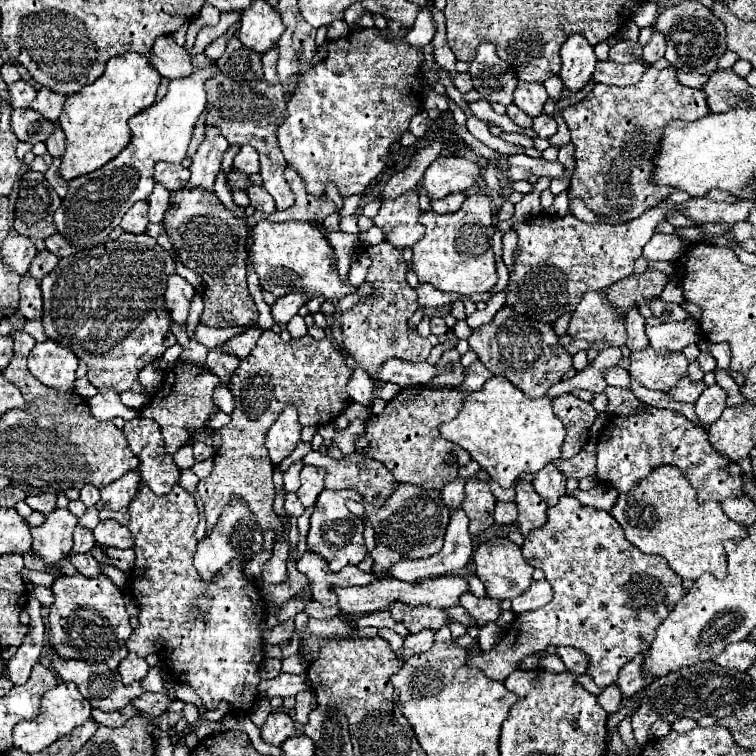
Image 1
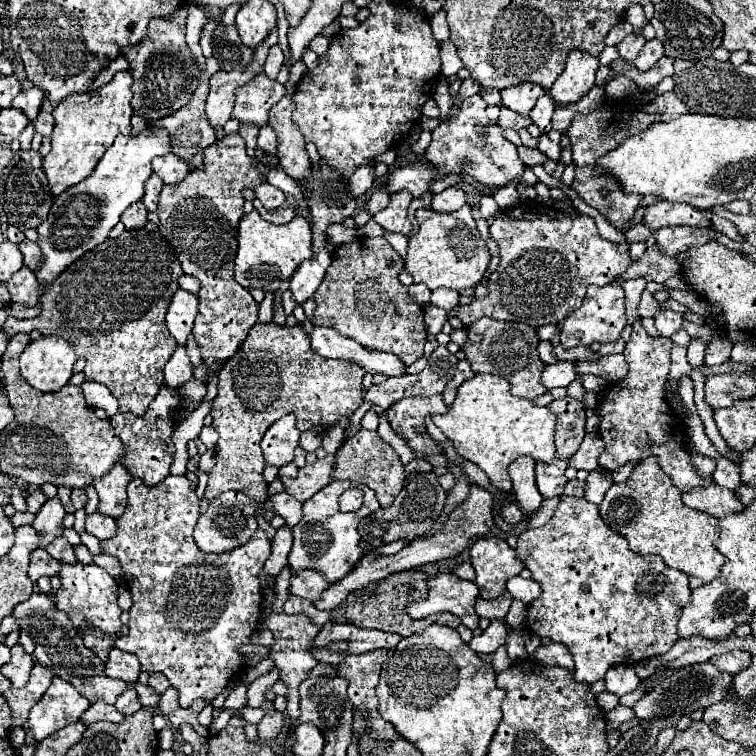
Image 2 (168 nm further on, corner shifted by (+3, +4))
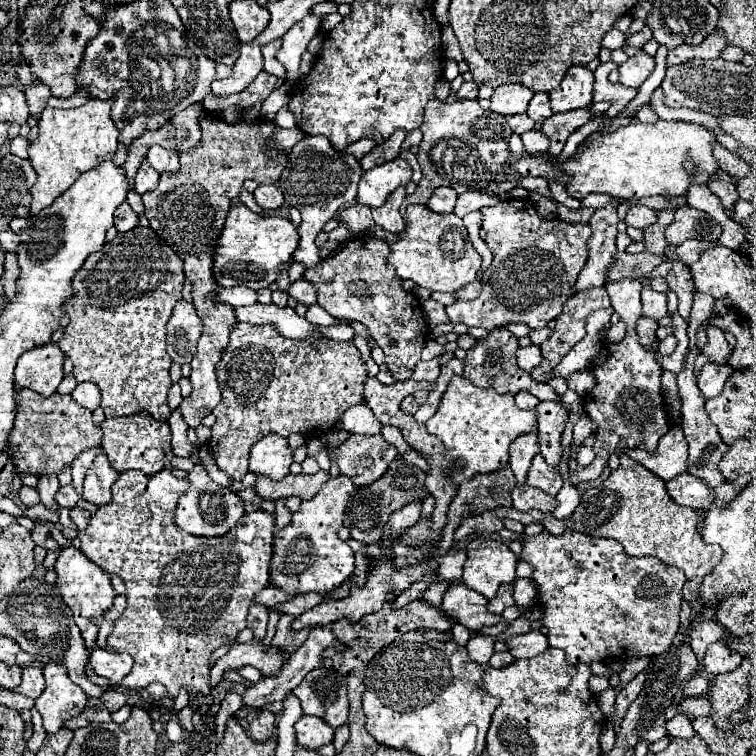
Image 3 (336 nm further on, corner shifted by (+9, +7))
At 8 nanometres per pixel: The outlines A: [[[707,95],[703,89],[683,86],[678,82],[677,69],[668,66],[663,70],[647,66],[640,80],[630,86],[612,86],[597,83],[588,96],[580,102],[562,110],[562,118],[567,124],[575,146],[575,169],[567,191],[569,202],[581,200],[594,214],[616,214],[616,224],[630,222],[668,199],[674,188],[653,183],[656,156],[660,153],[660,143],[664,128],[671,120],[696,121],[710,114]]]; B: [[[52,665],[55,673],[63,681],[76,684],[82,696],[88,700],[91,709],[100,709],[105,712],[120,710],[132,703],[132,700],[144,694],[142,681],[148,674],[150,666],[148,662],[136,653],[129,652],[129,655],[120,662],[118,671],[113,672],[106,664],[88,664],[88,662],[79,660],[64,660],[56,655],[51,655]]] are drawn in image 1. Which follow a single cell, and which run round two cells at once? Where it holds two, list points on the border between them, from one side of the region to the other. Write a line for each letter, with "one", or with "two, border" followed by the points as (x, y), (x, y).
A: one
B: two, border (118, 671), (117, 674), (125, 685), (135, 680), (141, 681)

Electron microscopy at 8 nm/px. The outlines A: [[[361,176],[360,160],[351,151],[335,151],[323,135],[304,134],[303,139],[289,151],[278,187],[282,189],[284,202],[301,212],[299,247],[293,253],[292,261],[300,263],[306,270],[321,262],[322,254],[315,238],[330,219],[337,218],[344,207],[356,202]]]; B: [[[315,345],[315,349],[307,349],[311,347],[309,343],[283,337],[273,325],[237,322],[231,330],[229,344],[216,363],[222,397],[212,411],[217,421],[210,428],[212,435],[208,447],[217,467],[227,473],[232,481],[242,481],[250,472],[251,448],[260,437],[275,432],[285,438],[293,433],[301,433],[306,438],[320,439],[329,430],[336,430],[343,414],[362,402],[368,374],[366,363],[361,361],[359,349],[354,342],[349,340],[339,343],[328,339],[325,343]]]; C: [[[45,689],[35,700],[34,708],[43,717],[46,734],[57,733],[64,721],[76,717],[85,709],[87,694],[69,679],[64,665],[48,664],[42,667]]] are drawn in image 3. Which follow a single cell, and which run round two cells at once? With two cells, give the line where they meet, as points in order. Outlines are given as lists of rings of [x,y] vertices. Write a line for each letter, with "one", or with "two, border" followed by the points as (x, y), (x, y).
A: one
B: one
C: one

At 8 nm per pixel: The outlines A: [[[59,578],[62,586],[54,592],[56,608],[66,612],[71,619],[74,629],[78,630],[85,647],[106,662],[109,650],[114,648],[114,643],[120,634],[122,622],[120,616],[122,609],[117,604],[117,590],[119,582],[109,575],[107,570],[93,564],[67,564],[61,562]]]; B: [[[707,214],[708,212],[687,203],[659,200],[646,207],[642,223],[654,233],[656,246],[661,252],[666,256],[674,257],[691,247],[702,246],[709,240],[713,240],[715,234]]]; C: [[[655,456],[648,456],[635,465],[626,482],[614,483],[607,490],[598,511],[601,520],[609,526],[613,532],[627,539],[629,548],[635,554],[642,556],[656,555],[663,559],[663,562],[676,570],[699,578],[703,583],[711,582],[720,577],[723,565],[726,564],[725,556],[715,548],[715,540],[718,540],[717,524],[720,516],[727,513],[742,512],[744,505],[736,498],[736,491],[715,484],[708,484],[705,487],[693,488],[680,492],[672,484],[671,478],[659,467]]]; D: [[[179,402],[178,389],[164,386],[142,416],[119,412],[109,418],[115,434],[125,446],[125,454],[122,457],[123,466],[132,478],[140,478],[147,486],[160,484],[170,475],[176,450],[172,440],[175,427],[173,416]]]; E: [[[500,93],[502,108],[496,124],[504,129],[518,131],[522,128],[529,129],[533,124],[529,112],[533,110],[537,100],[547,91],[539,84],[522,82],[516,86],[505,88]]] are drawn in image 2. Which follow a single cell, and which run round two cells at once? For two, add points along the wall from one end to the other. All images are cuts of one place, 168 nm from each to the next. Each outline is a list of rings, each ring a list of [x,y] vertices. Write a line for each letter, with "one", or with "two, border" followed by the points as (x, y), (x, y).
A: one
B: two, border (710, 227), (686, 224), (667, 225), (659, 228), (654, 233)
C: two, border (682, 493), (680, 499), (686, 505), (709, 513), (717, 519)
D: one
E: two, border (502, 106), (504, 105), (518, 113), (528, 115)

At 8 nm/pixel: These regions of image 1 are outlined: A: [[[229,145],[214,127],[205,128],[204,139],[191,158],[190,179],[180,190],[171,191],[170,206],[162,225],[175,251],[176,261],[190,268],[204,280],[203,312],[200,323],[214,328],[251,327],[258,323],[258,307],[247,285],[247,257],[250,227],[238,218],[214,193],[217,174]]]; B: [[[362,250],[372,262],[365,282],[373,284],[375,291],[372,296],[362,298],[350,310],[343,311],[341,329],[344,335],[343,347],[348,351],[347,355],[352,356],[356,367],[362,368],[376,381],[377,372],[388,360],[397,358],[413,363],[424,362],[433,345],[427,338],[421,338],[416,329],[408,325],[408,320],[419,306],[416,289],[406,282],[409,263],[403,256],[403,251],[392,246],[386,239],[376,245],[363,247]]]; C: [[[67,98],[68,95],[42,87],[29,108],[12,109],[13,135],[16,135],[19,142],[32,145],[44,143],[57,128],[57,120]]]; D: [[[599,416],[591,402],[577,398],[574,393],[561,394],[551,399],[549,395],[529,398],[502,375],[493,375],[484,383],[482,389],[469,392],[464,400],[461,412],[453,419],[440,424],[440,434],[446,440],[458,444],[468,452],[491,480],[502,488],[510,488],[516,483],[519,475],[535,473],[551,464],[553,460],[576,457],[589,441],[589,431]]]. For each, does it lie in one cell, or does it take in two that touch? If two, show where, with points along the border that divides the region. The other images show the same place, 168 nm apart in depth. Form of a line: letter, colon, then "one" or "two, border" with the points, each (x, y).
A: two, border (182, 187), (198, 186), (207, 191), (212, 191)
B: one
C: two, border (29, 108), (35, 109), (45, 118), (56, 122)
D: two, border (552, 399), (552, 411), (563, 424), (566, 432), (561, 443), (561, 458)

